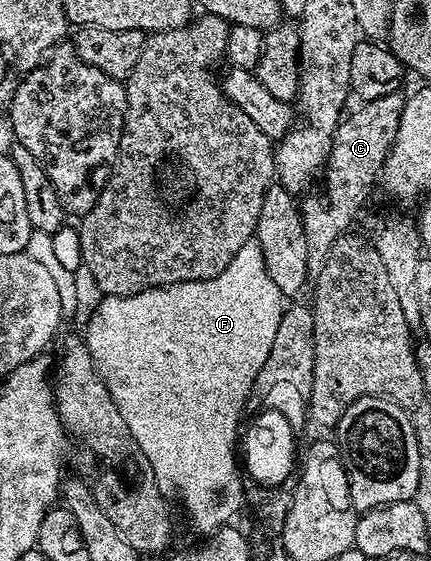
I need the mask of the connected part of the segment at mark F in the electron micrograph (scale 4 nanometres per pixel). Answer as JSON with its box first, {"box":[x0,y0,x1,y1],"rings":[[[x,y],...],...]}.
{"box":[85,241,285,536],"rings":[[[252,241],[246,243],[225,265],[217,277],[206,279],[205,281],[189,281],[188,283],[171,283],[168,287],[150,287],[141,293],[132,295],[109,295],[97,305],[93,317],[85,325],[85,342],[89,353],[93,357],[95,366],[104,383],[107,384],[111,400],[121,409],[121,417],[125,417],[125,425],[129,425],[129,433],[133,433],[133,441],[141,445],[141,453],[149,457],[149,465],[153,465],[153,473],[156,479],[164,484],[172,483],[179,490],[179,495],[183,498],[183,503],[187,506],[187,511],[191,514],[191,523],[200,531],[200,536],[212,535],[219,528],[228,526],[231,519],[239,510],[245,507],[243,476],[240,464],[235,464],[237,459],[237,435],[235,430],[240,430],[239,418],[243,415],[243,406],[247,403],[247,398],[251,395],[251,389],[256,386],[255,378],[258,371],[265,365],[266,358],[269,357],[270,349],[273,347],[273,339],[277,334],[277,327],[281,323],[285,310],[285,296],[281,289],[277,289],[273,277],[265,269],[265,257],[261,253],[259,244]]]}

